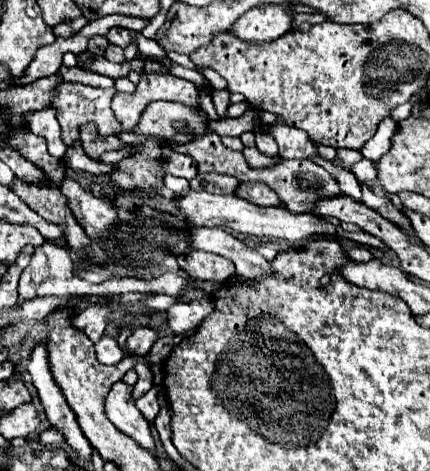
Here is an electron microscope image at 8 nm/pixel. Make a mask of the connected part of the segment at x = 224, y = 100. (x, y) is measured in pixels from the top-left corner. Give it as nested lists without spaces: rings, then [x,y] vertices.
[[[212,90],[212,100],[214,100],[214,106],[216,106],[216,112],[220,118],[226,118],[226,112],[228,112],[228,106],[230,106],[230,92],[228,90]]]

